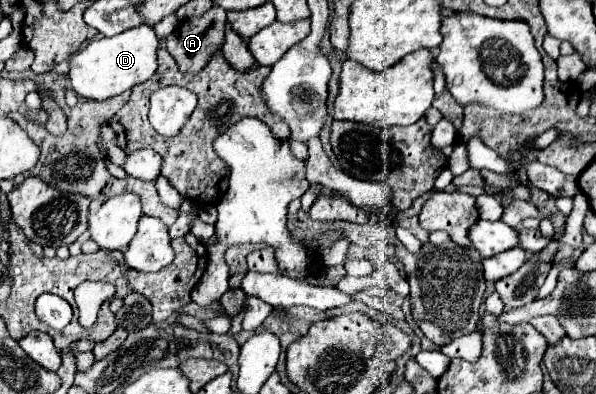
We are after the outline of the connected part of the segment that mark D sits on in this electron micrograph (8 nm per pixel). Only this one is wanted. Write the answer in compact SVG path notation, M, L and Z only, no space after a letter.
M146 24L130 28L126 32L120 32L112 38L98 36L94 38L86 48L82 48L78 54L70 58L70 84L72 90L86 100L108 100L112 96L118 96L126 90L132 90L134 86L146 82L158 68L156 62L156 50L160 42L154 34L154 30Z

